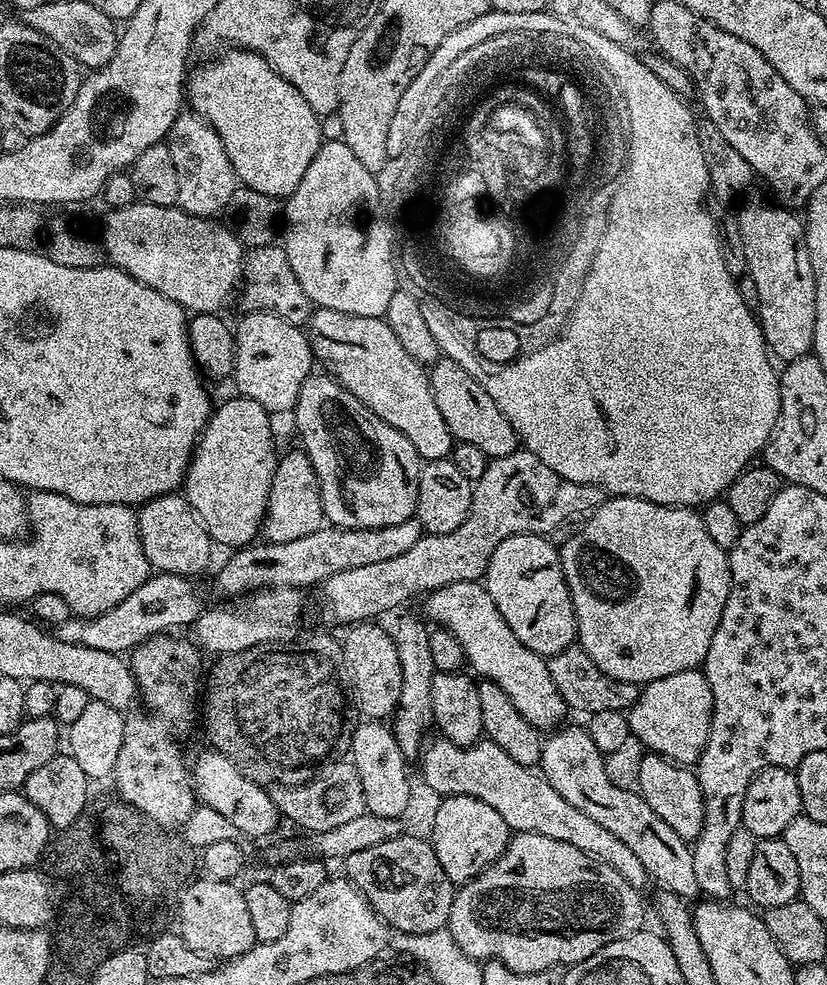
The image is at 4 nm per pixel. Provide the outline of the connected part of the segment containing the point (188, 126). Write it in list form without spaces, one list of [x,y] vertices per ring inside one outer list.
[[[191,110],[181,111],[180,117],[170,126],[166,143],[178,170],[178,198],[176,204],[195,216],[216,218],[230,202],[230,194],[238,187],[234,166],[226,158],[226,146],[210,125]]]

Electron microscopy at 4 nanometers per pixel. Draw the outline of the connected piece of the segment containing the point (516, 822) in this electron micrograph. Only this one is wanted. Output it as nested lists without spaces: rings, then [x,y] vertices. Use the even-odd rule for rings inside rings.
[[[436,738],[436,741],[432,745],[430,744],[422,752],[424,784],[430,791],[437,792],[437,797],[469,796],[478,798],[482,802],[486,802],[486,806],[494,806],[494,810],[498,810],[498,814],[502,814],[502,822],[506,822],[506,826],[513,833],[546,834],[546,838],[554,838],[558,842],[570,842],[570,846],[578,846],[578,850],[582,850],[588,856],[593,856],[601,864],[608,864],[614,870],[618,870],[618,874],[622,874],[622,878],[626,882],[630,882],[632,888],[640,890],[643,889],[643,884],[649,883],[648,872],[644,869],[644,864],[638,862],[634,850],[630,850],[630,846],[626,846],[626,842],[622,842],[622,838],[610,834],[610,830],[606,830],[606,826],[594,822],[594,818],[590,818],[590,814],[582,814],[582,810],[570,806],[570,802],[566,802],[566,798],[562,798],[562,794],[558,794],[558,790],[554,790],[554,786],[550,786],[550,782],[545,780],[539,771],[526,766],[518,766],[518,762],[514,762],[514,758],[508,757],[501,748],[494,746],[492,740],[484,738],[480,743],[472,744],[468,748],[454,746],[454,742],[443,738]]]

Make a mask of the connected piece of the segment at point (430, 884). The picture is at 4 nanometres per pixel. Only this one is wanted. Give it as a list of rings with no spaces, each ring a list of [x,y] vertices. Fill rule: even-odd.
[[[401,834],[378,846],[369,846],[366,850],[357,850],[355,854],[345,856],[342,861],[343,875],[363,894],[364,901],[378,913],[389,929],[406,934],[430,934],[439,928],[447,928],[452,903],[456,897],[456,888],[446,878],[438,854],[434,854],[431,843],[420,836]]]

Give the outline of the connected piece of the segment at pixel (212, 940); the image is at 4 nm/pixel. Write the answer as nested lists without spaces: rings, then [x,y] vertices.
[[[196,878],[179,893],[178,931],[190,950],[198,950],[198,954],[210,956],[216,962],[227,962],[246,954],[257,944],[246,898],[236,886],[227,880]]]

